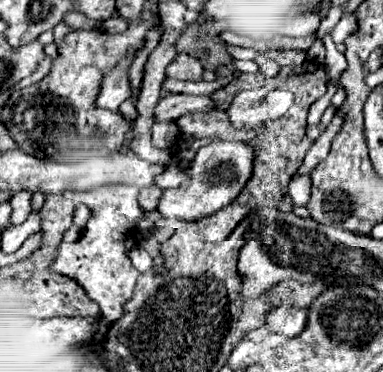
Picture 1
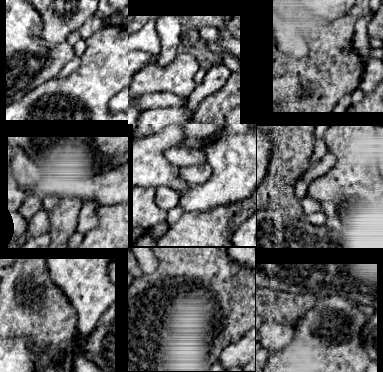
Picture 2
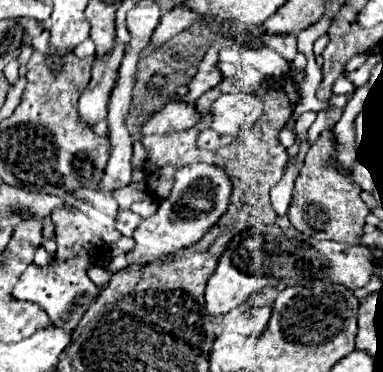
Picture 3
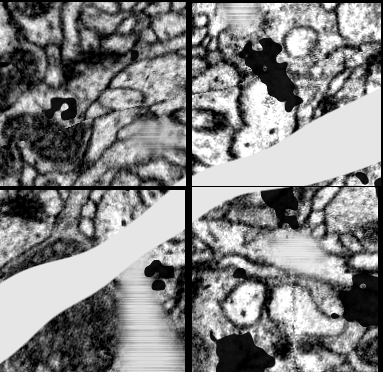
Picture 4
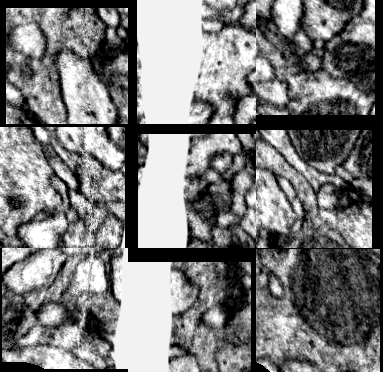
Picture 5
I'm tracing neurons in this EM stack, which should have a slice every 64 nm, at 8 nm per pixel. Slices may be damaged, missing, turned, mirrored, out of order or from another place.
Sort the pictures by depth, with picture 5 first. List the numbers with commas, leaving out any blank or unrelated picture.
5, 4, 2, 1, 3

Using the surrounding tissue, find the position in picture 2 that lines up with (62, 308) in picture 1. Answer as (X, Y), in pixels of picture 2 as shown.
(39, 321)

